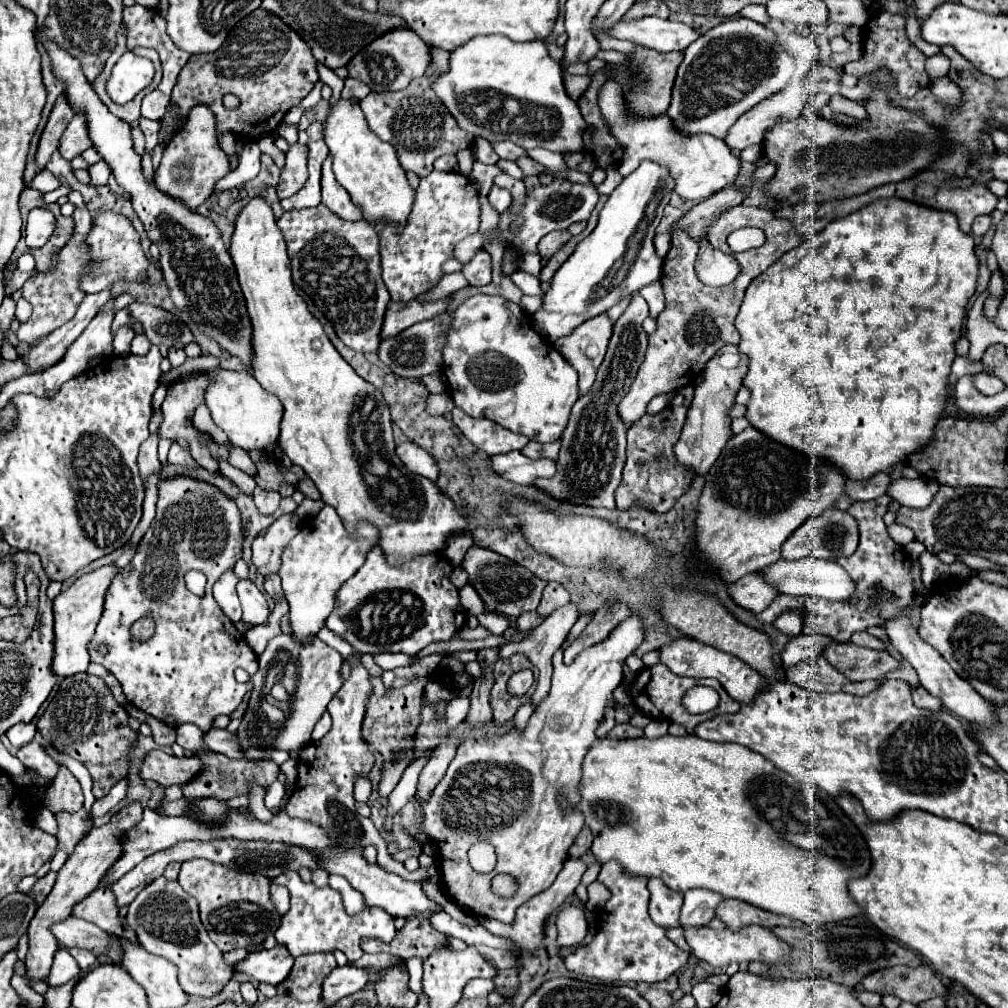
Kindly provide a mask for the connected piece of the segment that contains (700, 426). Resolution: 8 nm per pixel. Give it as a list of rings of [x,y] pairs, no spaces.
[[[725,345],[705,363],[705,369],[701,373],[703,381],[695,387],[695,397],[687,413],[681,439],[675,445],[677,463],[683,465],[685,469],[691,469],[693,475],[705,475],[719,457],[719,453],[723,451],[725,443],[731,439],[731,419],[727,417],[727,411],[735,403],[735,395],[741,387],[745,373],[747,357],[739,353],[735,345]]]

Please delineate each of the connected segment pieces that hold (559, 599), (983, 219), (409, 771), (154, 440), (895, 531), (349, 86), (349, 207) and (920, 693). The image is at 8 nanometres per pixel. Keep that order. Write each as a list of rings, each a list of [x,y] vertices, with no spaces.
[[[555,581],[553,583],[547,583],[547,587],[543,591],[543,601],[541,601],[537,613],[541,613],[543,617],[547,617],[555,609],[567,605],[569,599],[571,599],[571,595],[569,595],[569,591],[561,583],[555,583]]]
[[[979,215],[975,221],[973,221],[973,235],[977,237],[983,237],[991,227],[991,217],[989,215]]]
[[[423,757],[421,761],[411,763],[411,765],[405,769],[405,773],[403,773],[399,785],[397,785],[397,787],[393,789],[393,793],[389,795],[387,819],[385,819],[385,825],[383,825],[383,831],[385,831],[385,833],[391,833],[391,831],[393,831],[393,817],[395,817],[395,815],[399,813],[399,809],[415,795],[419,773],[421,773],[421,769],[423,769],[423,765],[425,765],[427,761],[429,761],[429,759]]]
[[[151,433],[149,439],[141,445],[139,471],[141,471],[143,479],[147,479],[155,471],[161,471],[161,463],[159,463],[159,457],[157,457],[157,443],[159,443],[159,435]]]
[[[893,523],[893,525],[889,525],[889,527],[887,527],[887,531],[889,531],[891,539],[893,539],[897,545],[907,545],[907,543],[915,541],[915,535],[913,535],[913,531],[911,531],[909,527],[905,527],[905,525]]]
[[[347,77],[345,79],[345,89],[343,89],[343,93],[341,93],[341,99],[351,99],[351,97],[355,97],[355,99],[365,99],[367,95],[371,93],[371,87],[369,85],[365,85],[363,81],[359,81],[359,79],[353,79],[353,77]]]
[[[331,157],[323,163],[323,205],[327,205],[335,215],[343,217],[345,221],[363,221],[363,213],[357,209],[357,205],[351,203],[347,191],[337,183],[335,173],[331,171]]]
[[[911,685],[911,695],[913,695],[913,703],[919,705],[919,707],[925,707],[925,709],[931,709],[931,711],[937,711],[937,709],[943,707],[943,703],[937,697],[929,695],[921,685],[919,687]]]

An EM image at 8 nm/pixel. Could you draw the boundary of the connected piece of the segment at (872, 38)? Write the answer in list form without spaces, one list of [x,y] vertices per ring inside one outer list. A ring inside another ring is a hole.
[[[881,11],[877,15],[873,15],[867,25],[865,25],[865,39],[863,39],[863,57],[855,63],[847,63],[843,69],[849,75],[855,75],[857,79],[867,75],[867,73],[875,73],[881,67],[887,67],[893,71],[893,79],[897,85],[897,91],[903,99],[913,97],[919,89],[929,85],[929,77],[925,73],[925,55],[907,39],[905,33],[905,11],[901,13],[889,13],[889,11]]]

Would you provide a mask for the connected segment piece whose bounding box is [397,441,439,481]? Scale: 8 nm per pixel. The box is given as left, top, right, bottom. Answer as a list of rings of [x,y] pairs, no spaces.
[[[407,441],[403,445],[397,445],[397,453],[399,453],[399,459],[407,465],[409,471],[413,471],[417,475],[423,475],[431,481],[437,481],[439,467],[437,467],[435,459],[423,447]]]

